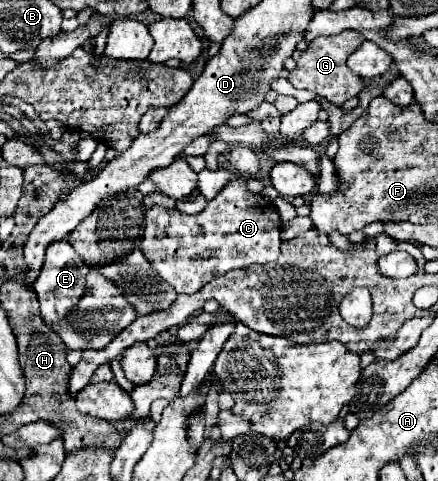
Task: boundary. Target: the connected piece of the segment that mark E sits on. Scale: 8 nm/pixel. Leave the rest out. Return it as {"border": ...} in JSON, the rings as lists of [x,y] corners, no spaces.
{"border":[[[60,239],[60,241],[54,241],[52,245],[48,245],[40,275],[36,277],[36,281],[32,285],[38,295],[40,315],[44,321],[48,321],[52,325],[60,325],[72,313],[72,309],[78,305],[78,301],[86,293],[86,275],[88,275],[88,267],[78,257],[78,253],[68,243],[68,239]]]}

